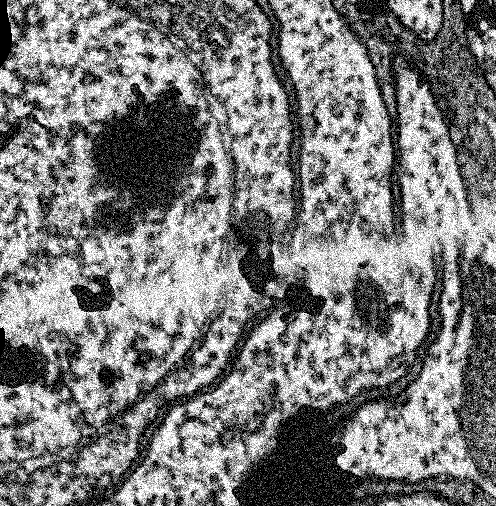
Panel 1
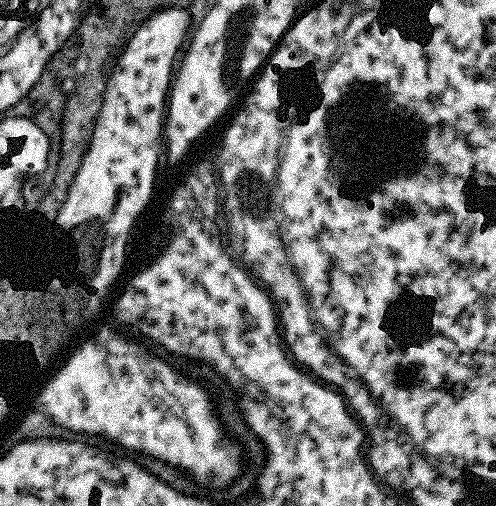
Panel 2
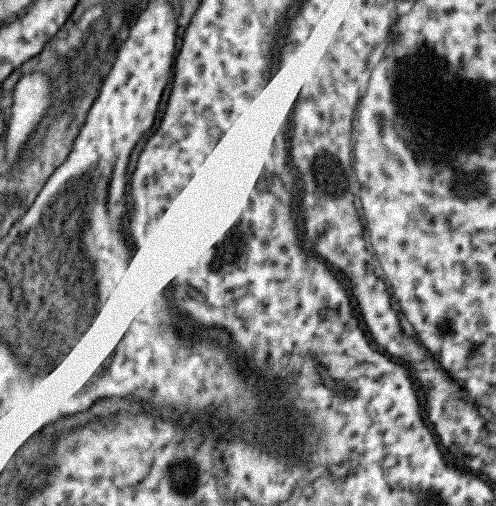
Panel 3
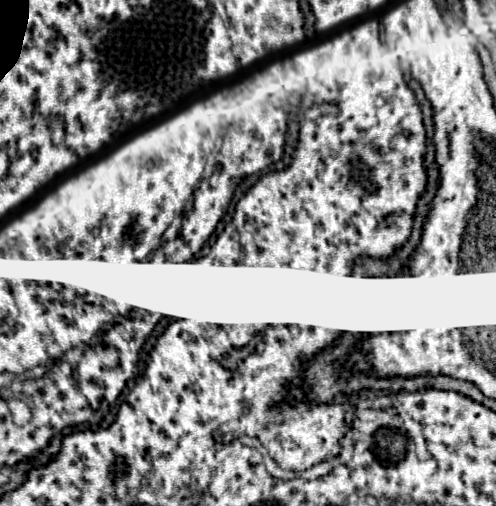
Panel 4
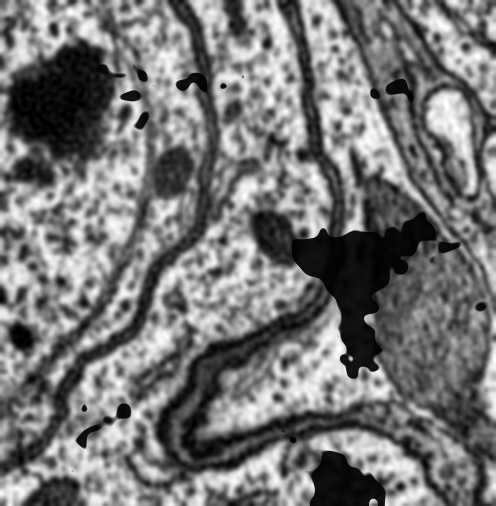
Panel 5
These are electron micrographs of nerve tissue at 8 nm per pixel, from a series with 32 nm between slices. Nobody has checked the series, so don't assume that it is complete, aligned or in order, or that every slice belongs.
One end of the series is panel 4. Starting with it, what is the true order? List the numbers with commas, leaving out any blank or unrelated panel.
4, 3, 1, 5, 2

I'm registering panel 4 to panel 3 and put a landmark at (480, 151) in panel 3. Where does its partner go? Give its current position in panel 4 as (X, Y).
(119, 89)

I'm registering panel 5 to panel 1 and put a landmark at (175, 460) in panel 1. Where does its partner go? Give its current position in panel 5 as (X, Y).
(97, 413)

